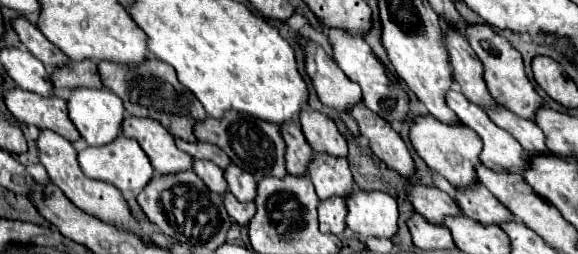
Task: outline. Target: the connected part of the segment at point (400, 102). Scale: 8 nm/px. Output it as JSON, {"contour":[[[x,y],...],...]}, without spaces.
{"contour":[[[330,29],[328,31],[328,41],[332,45],[332,57],[336,65],[346,73],[346,77],[362,87],[362,105],[384,117],[386,121],[400,121],[408,113],[408,95],[402,91],[398,79],[390,75],[384,65],[376,59],[368,43],[360,37],[348,35],[344,29]]]}

